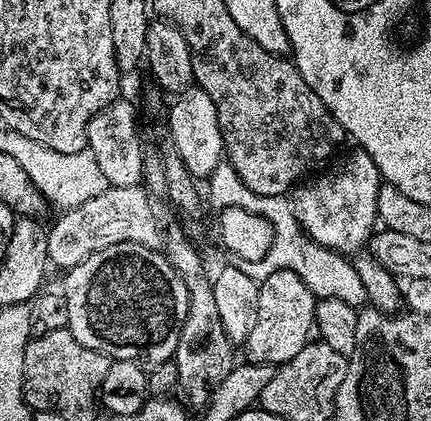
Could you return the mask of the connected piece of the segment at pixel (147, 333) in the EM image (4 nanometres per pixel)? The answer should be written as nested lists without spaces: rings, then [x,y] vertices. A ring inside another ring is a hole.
[[[133,240],[119,242],[115,246],[107,246],[107,250],[99,250],[98,252],[91,253],[83,263],[68,269],[64,273],[64,276],[65,285],[63,285],[63,291],[67,298],[68,330],[80,344],[96,352],[102,352],[110,360],[136,360],[142,366],[156,366],[168,360],[173,360],[176,357],[179,334],[181,333],[183,322],[187,318],[189,295],[187,294],[187,286],[183,286],[183,278],[167,262],[164,251],[136,244]]]

